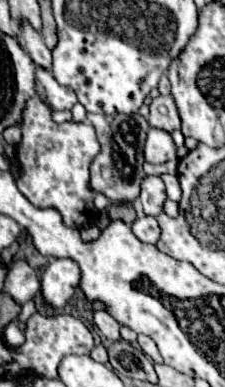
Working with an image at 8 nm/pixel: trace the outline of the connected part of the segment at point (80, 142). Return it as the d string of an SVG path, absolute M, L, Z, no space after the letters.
M39 97L27 101L23 111L23 141L17 145L17 159L21 175L17 179L19 191L37 207L55 207L61 211L63 221L69 227L83 227L97 215L93 205L95 193L89 187L89 165L99 153L99 141L95 129L87 123L55 123L51 119L51 107L41 103Z

